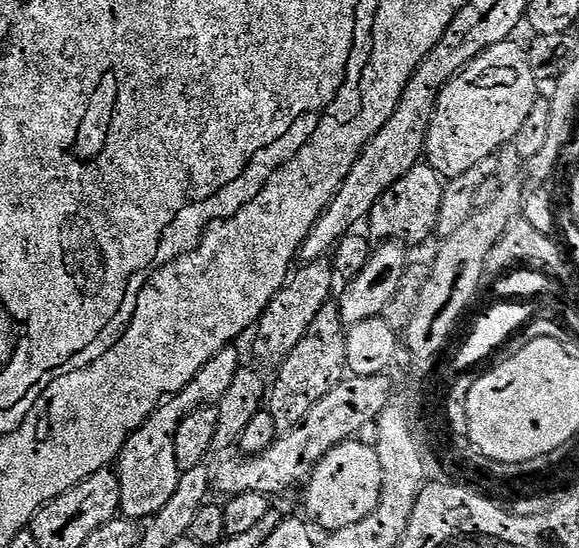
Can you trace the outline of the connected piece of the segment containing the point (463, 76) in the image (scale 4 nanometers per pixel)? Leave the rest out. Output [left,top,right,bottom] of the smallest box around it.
[424,40,539,180]

